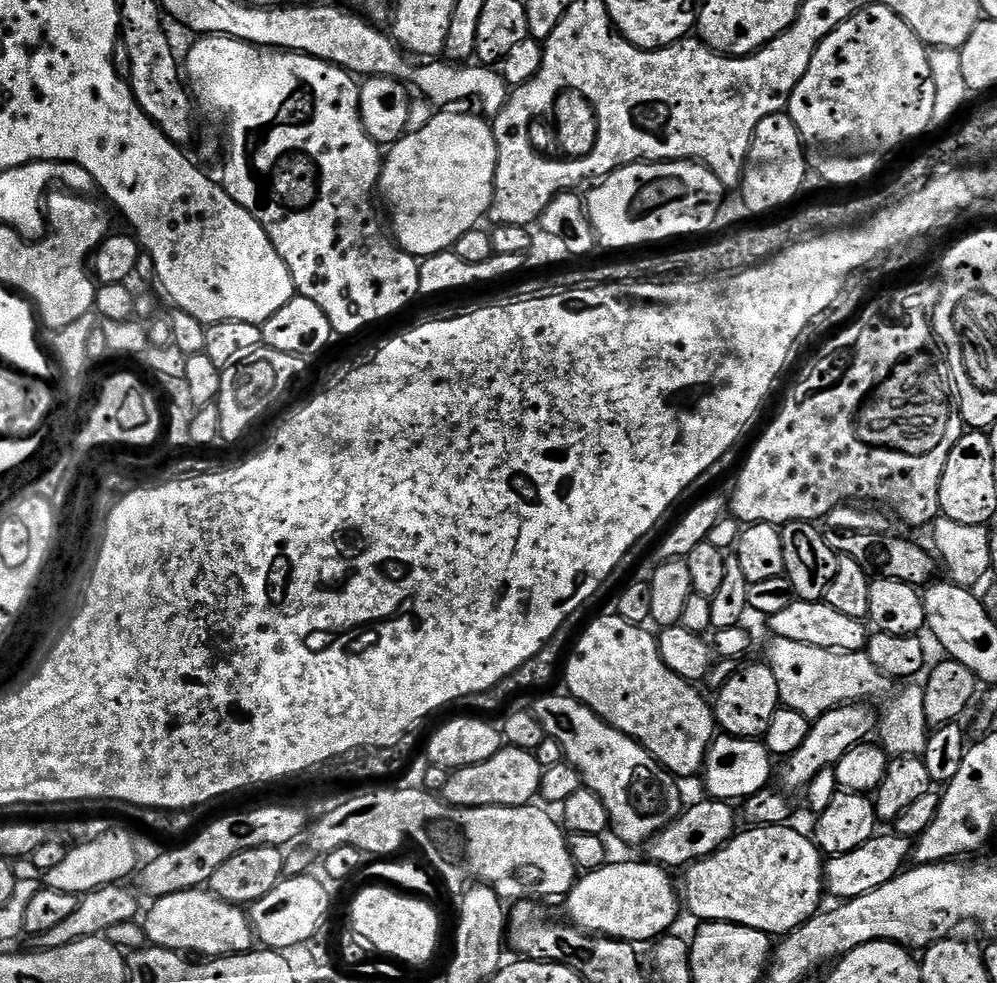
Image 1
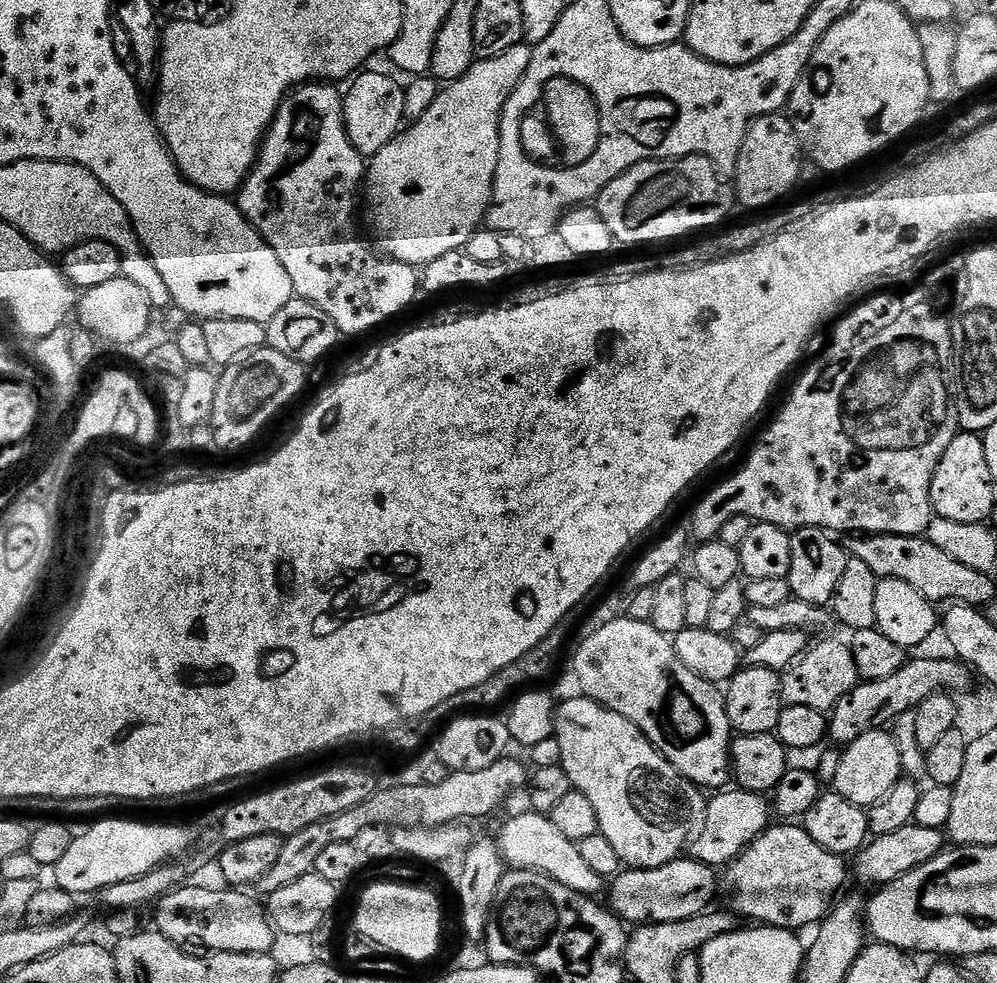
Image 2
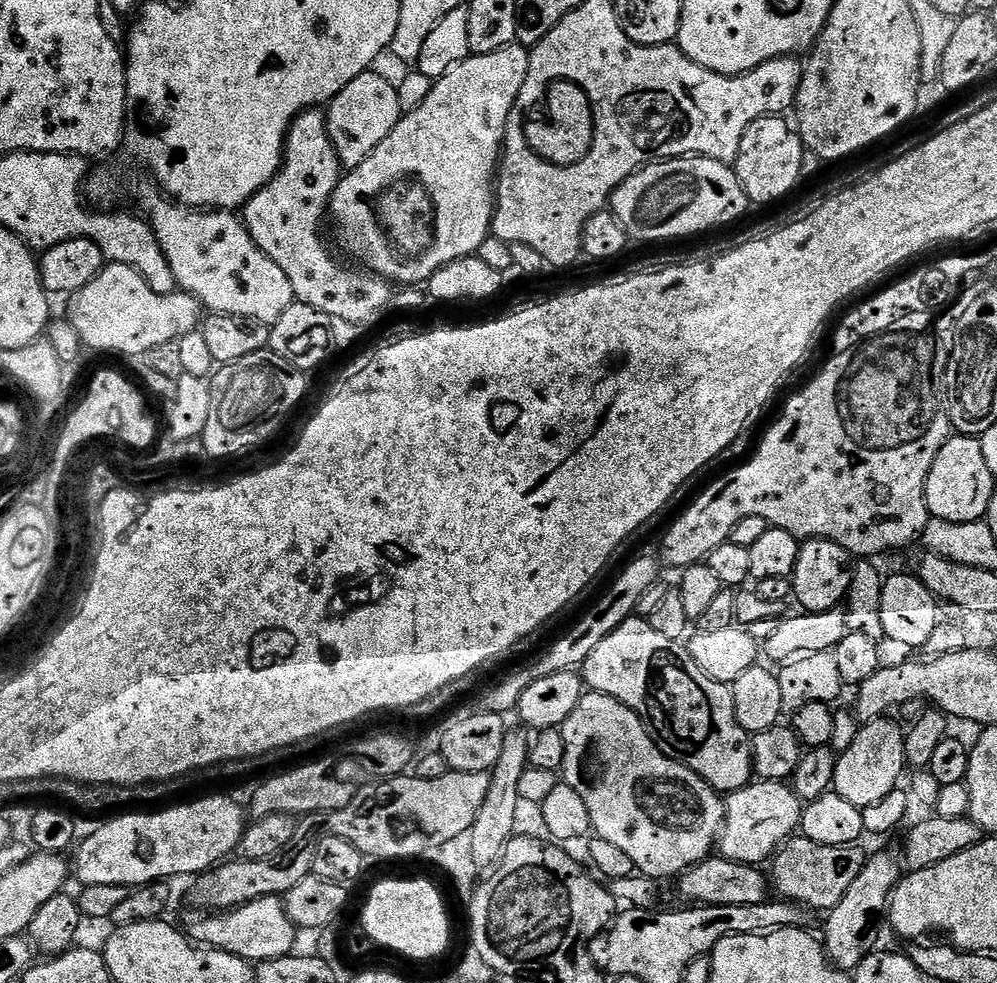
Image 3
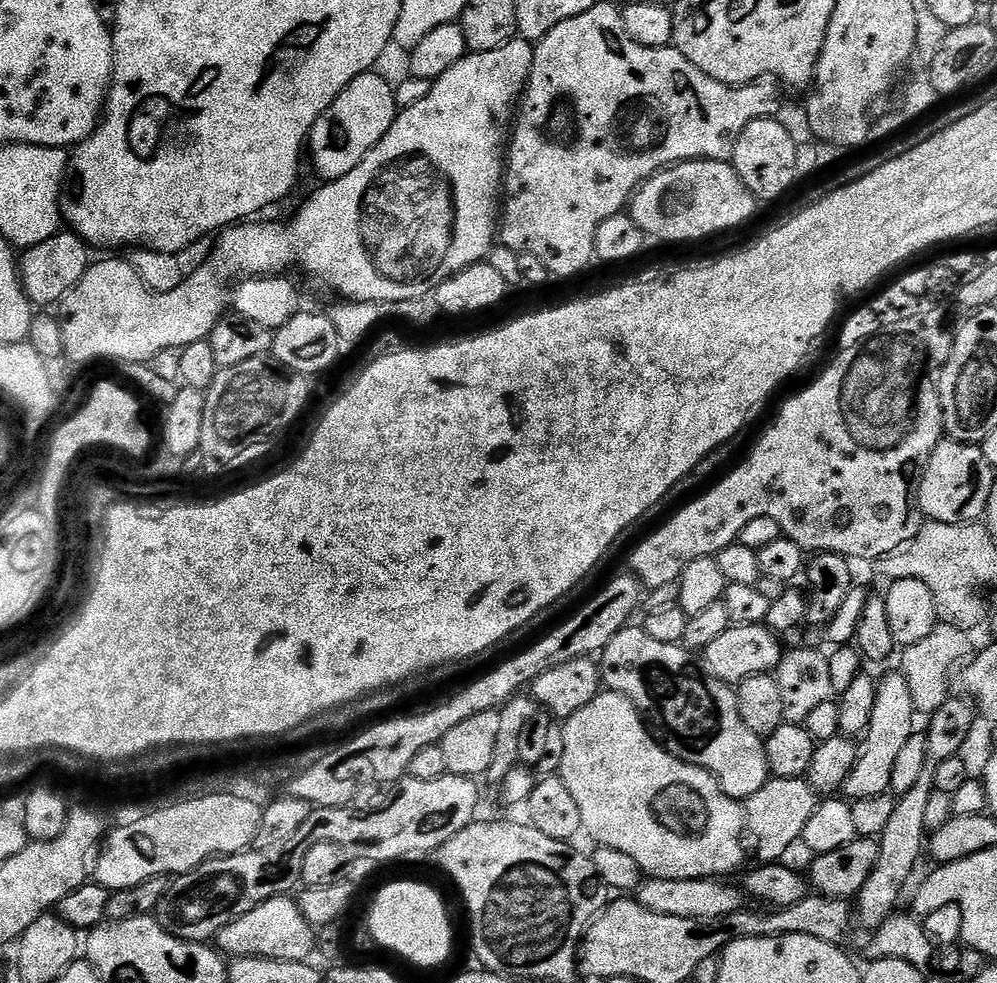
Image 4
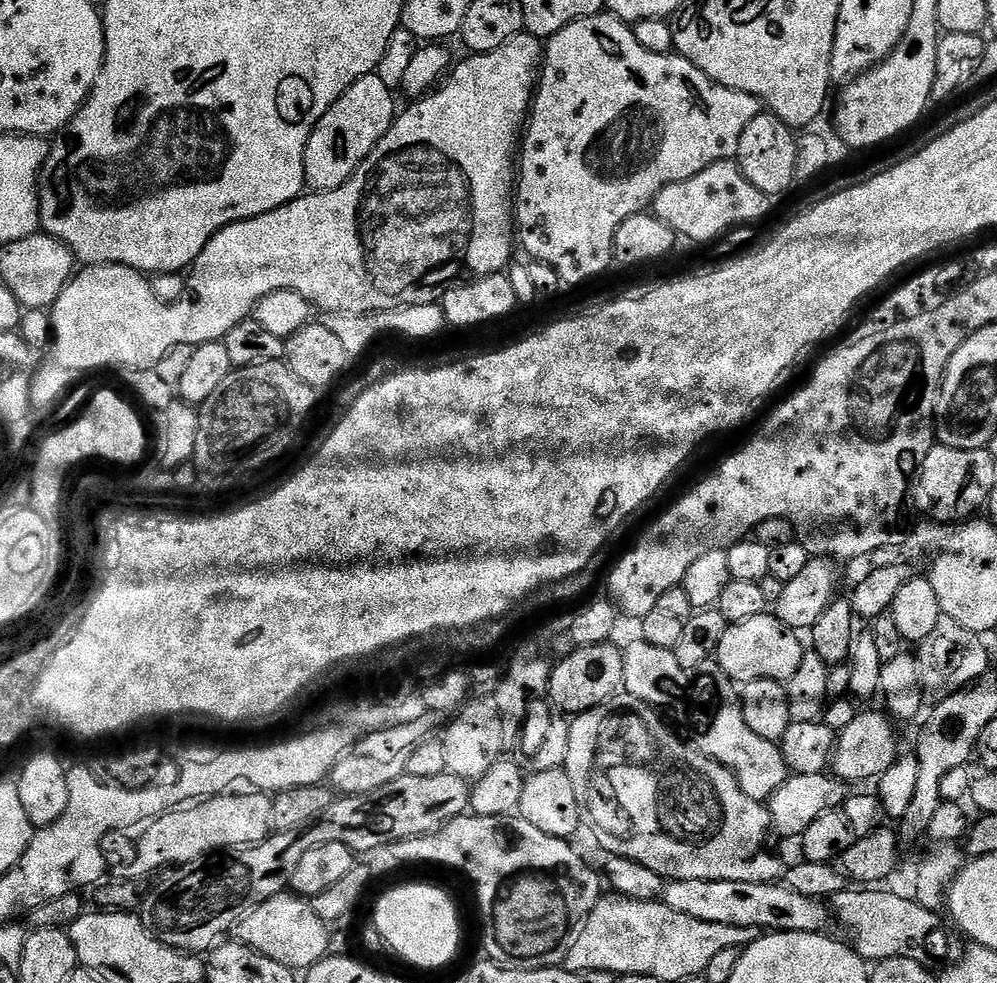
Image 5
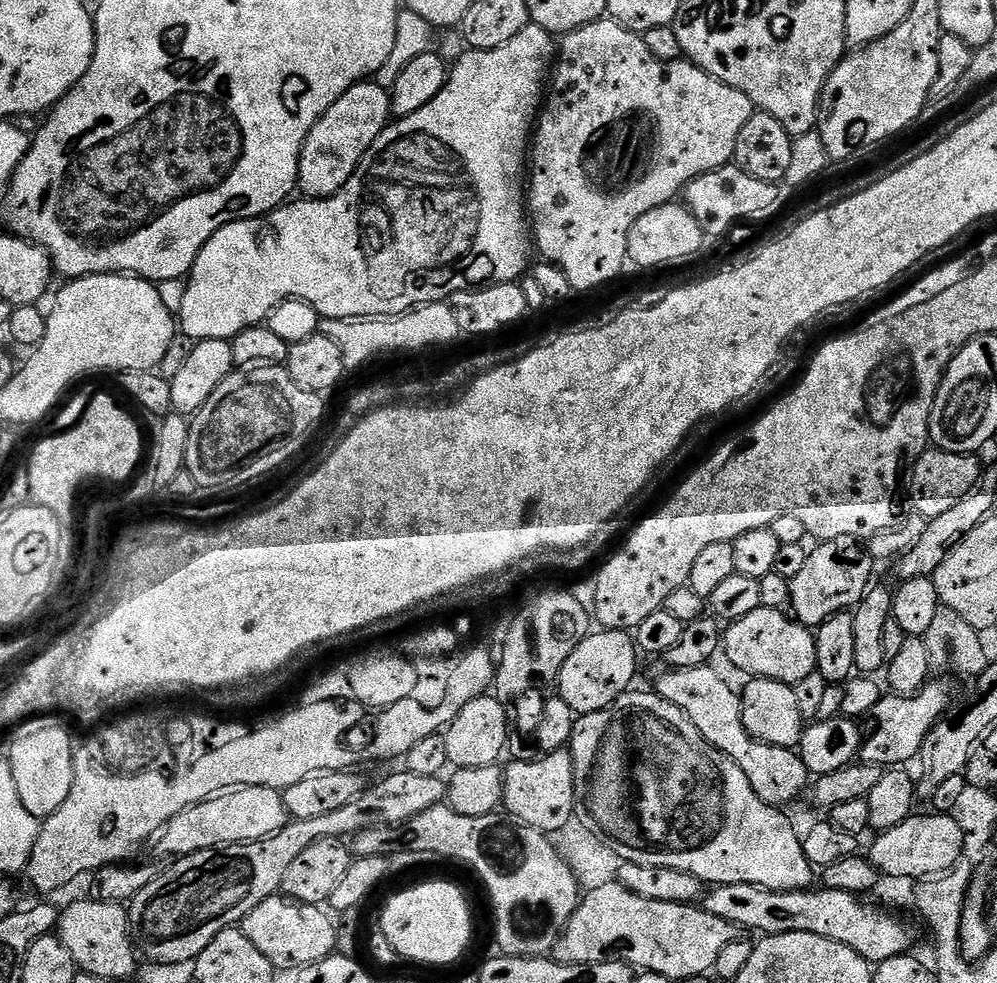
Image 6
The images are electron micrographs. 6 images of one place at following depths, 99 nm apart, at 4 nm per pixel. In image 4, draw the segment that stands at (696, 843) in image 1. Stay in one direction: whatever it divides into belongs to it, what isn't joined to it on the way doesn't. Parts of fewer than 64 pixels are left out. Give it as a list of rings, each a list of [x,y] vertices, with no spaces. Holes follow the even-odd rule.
[[[770,778],[758,794],[754,794],[746,802],[746,828],[756,839],[756,856],[760,862],[776,862],[788,852],[792,843],[799,841],[806,830],[806,822],[810,822],[810,814],[814,814],[818,803],[818,794],[808,785],[804,778]]]

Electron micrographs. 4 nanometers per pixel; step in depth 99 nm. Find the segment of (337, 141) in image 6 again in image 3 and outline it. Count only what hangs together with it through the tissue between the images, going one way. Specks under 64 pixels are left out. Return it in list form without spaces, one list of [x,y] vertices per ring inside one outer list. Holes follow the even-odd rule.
[[[376,70],[363,72],[346,90],[342,90],[327,105],[326,119],[328,122],[328,137],[338,154],[341,165],[351,170],[358,167],[394,130],[400,120],[400,96],[396,88],[384,76],[379,76]]]

